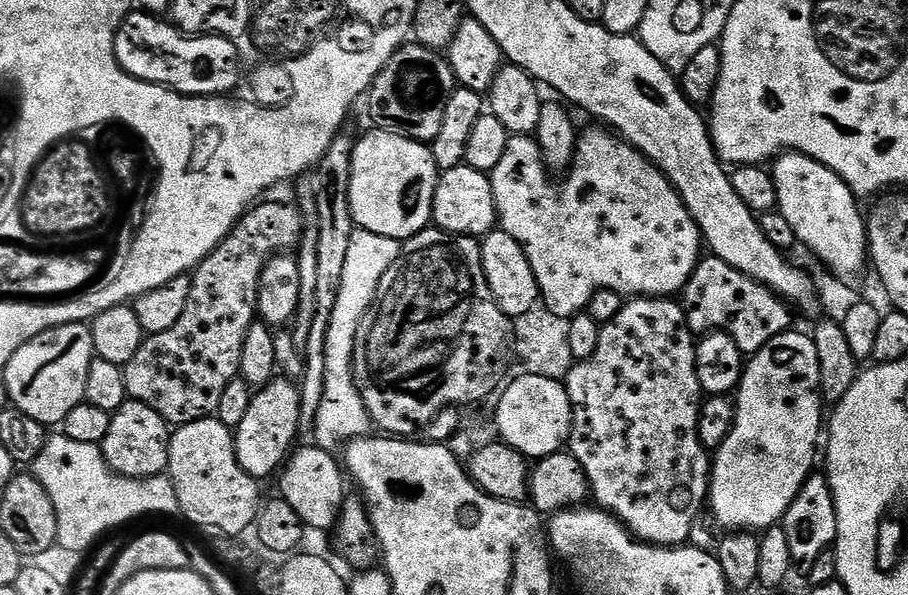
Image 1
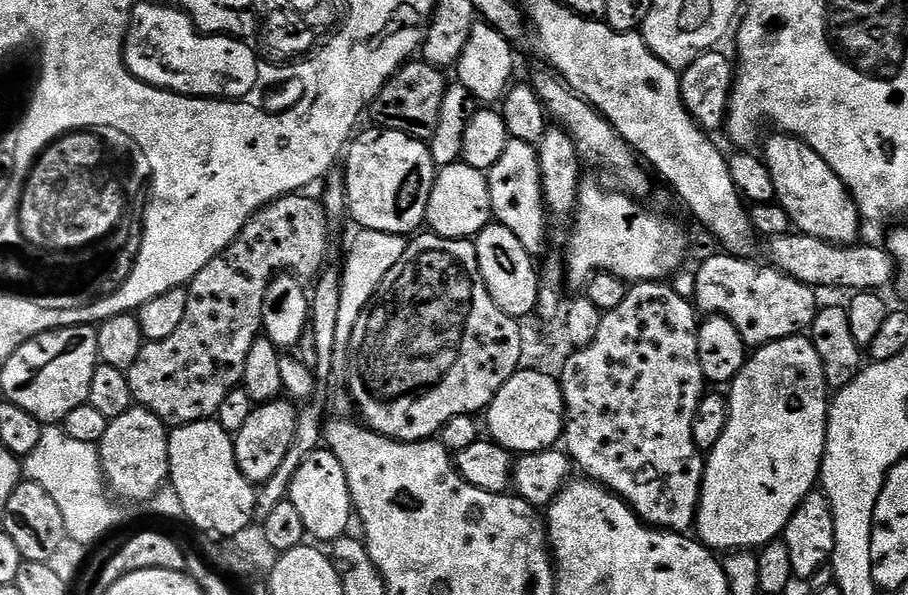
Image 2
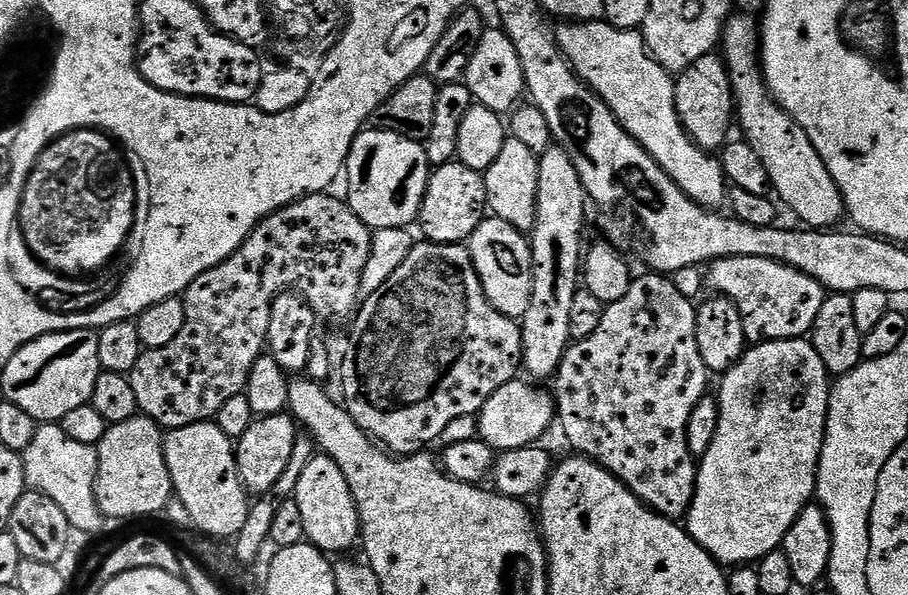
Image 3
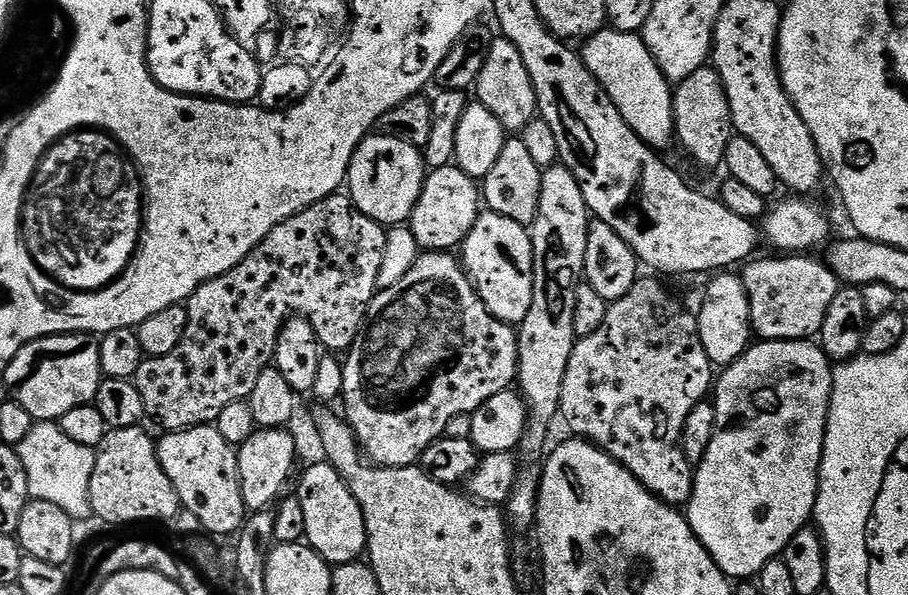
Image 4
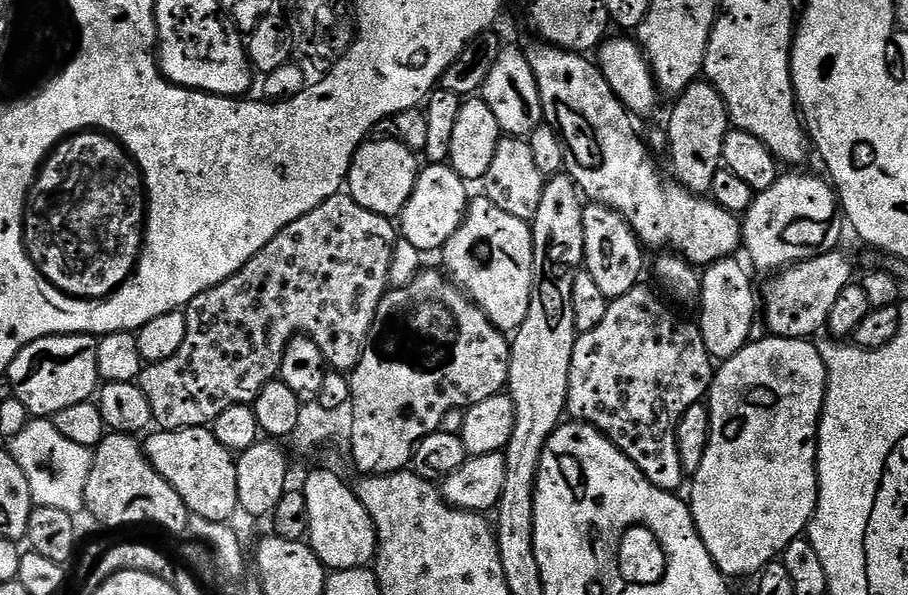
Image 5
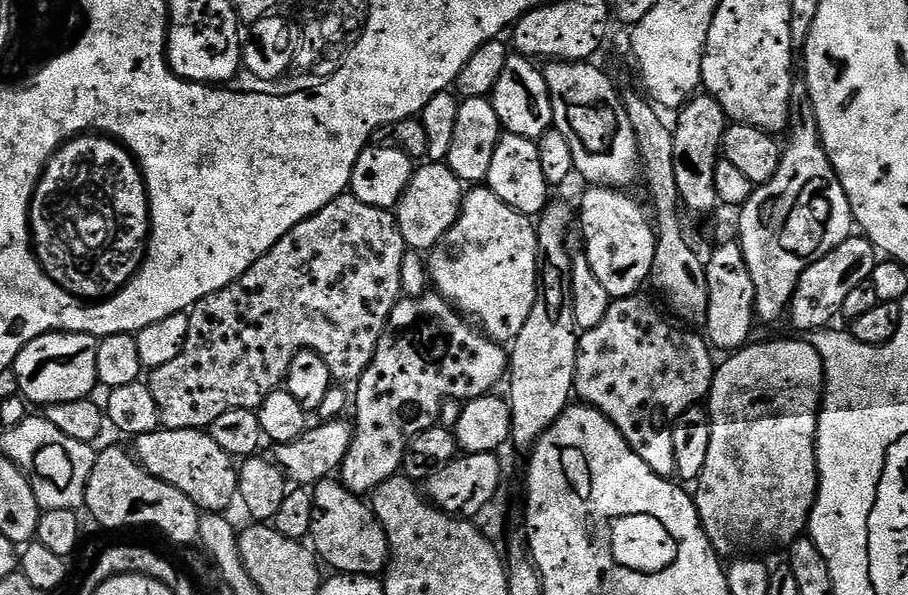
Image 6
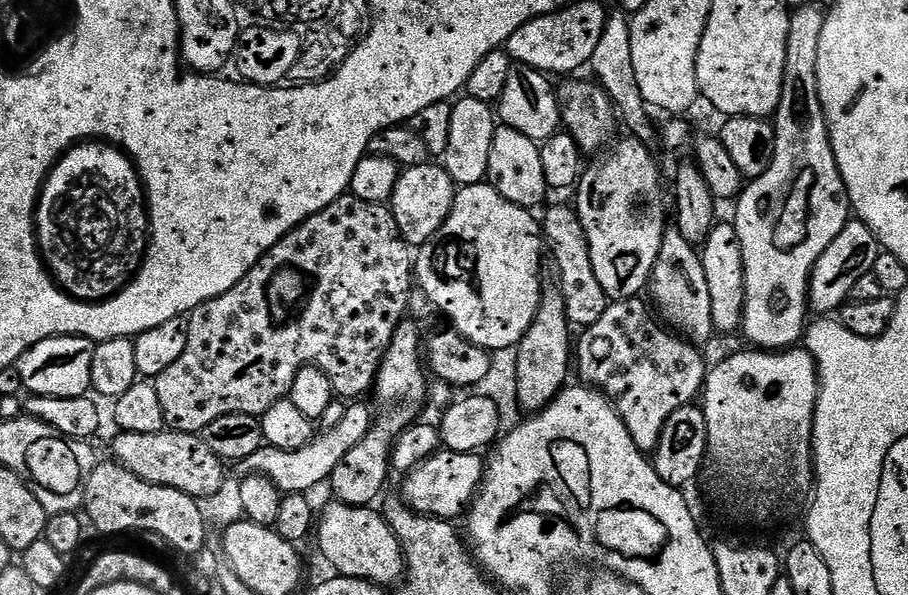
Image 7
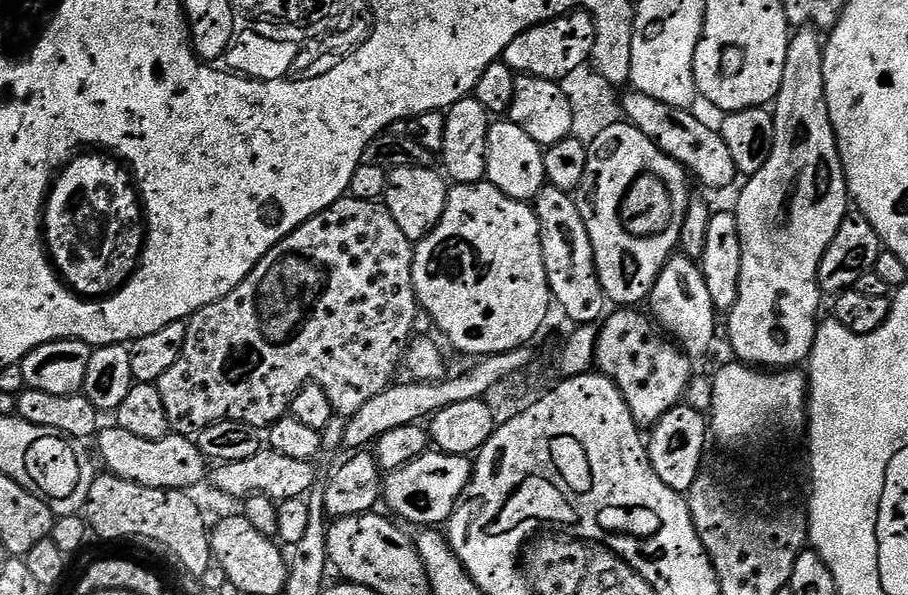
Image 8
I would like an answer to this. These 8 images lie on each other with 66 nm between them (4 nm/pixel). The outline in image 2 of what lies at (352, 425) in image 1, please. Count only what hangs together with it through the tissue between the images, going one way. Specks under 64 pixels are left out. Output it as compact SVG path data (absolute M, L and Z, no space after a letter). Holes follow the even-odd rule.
M365 228L357 231L352 240L352 250L348 261L342 267L340 278L340 305L338 306L338 326L336 327L337 349L344 350L351 345L352 335L358 327L366 309L376 298L376 292L382 286L386 274L398 266L402 254L408 248L408 240L398 234L386 234L382 230Z

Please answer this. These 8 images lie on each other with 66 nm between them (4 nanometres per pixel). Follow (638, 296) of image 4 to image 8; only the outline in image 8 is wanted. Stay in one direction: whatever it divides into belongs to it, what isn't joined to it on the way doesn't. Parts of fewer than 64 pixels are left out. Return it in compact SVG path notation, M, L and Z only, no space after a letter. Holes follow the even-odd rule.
M624 306L599 325L595 367L601 376L609 376L620 388L626 406L641 429L652 425L675 404L685 399L688 384L694 377L693 361L647 315L632 306Z

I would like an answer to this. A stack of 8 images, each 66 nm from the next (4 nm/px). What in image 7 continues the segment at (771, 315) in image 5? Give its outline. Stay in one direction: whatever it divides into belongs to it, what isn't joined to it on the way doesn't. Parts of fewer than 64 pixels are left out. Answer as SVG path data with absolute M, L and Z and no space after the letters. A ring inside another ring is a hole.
M849 219L842 234L838 234L838 238L834 238L830 246L826 246L822 258L818 258L814 266L812 282L808 285L809 309L813 313L820 312L816 314L832 314L843 308L850 290L854 290L854 282L858 282L858 278L871 273L874 262L878 262L881 251L875 234L861 220Z

